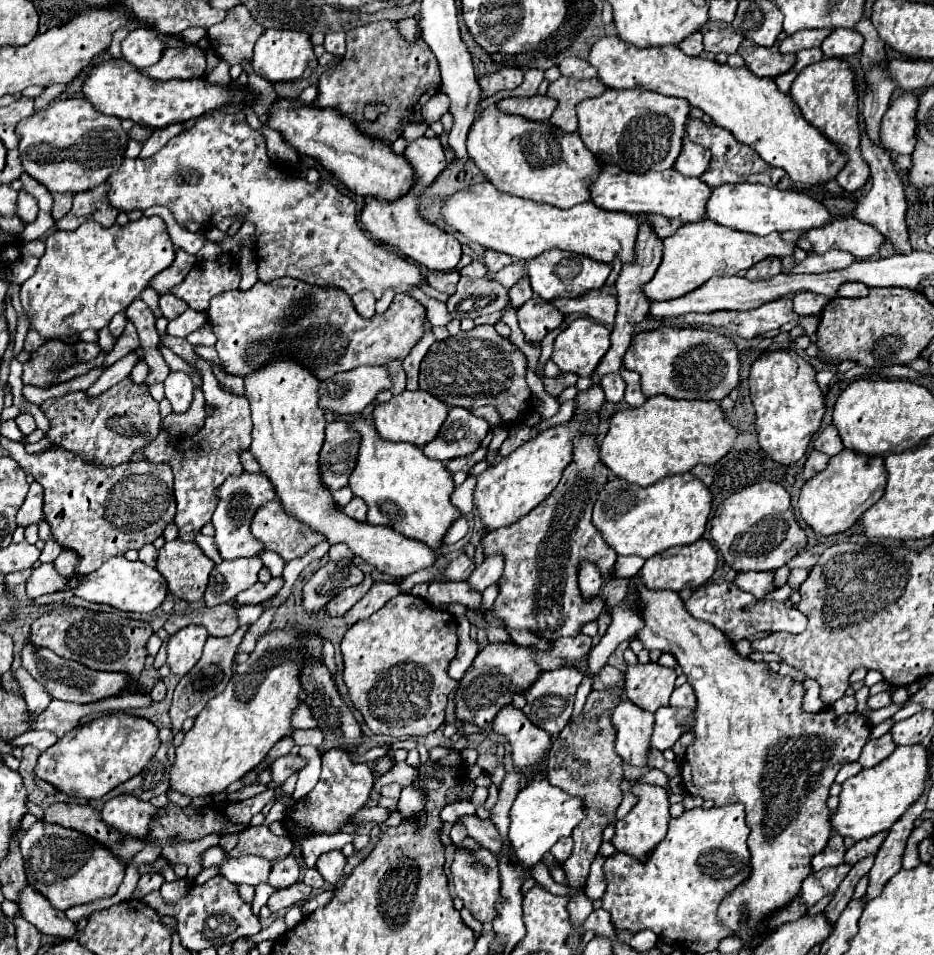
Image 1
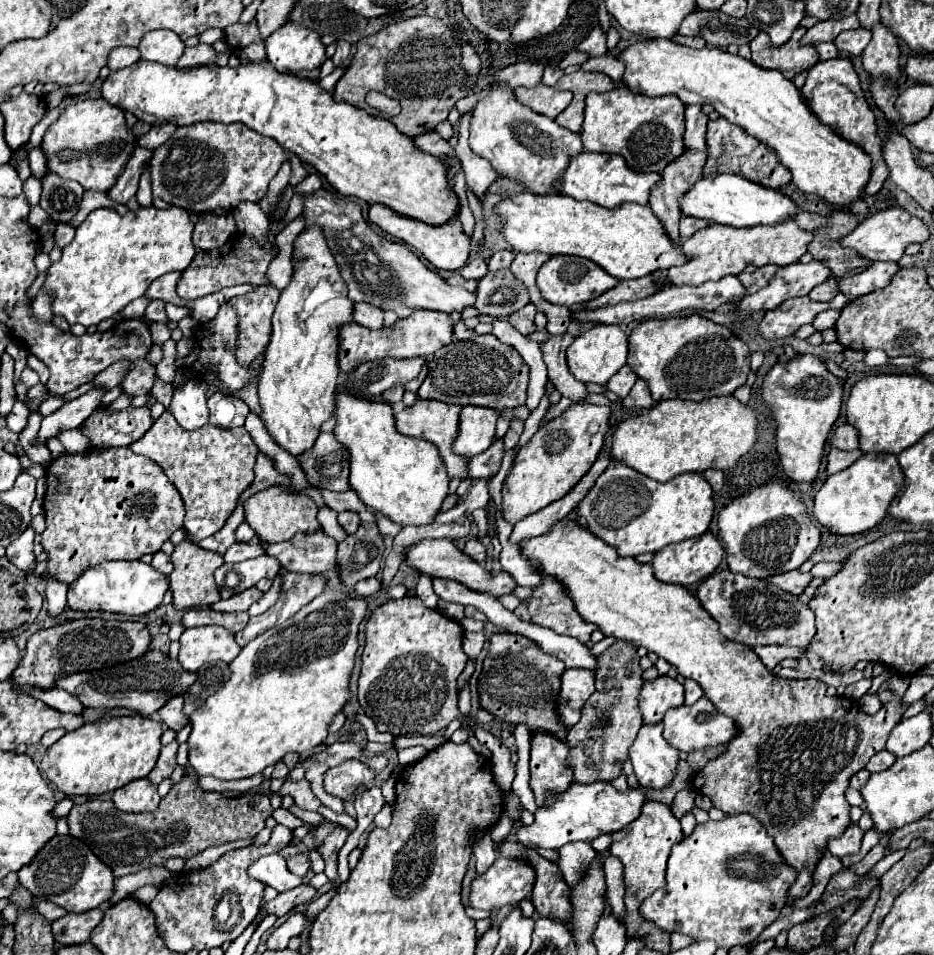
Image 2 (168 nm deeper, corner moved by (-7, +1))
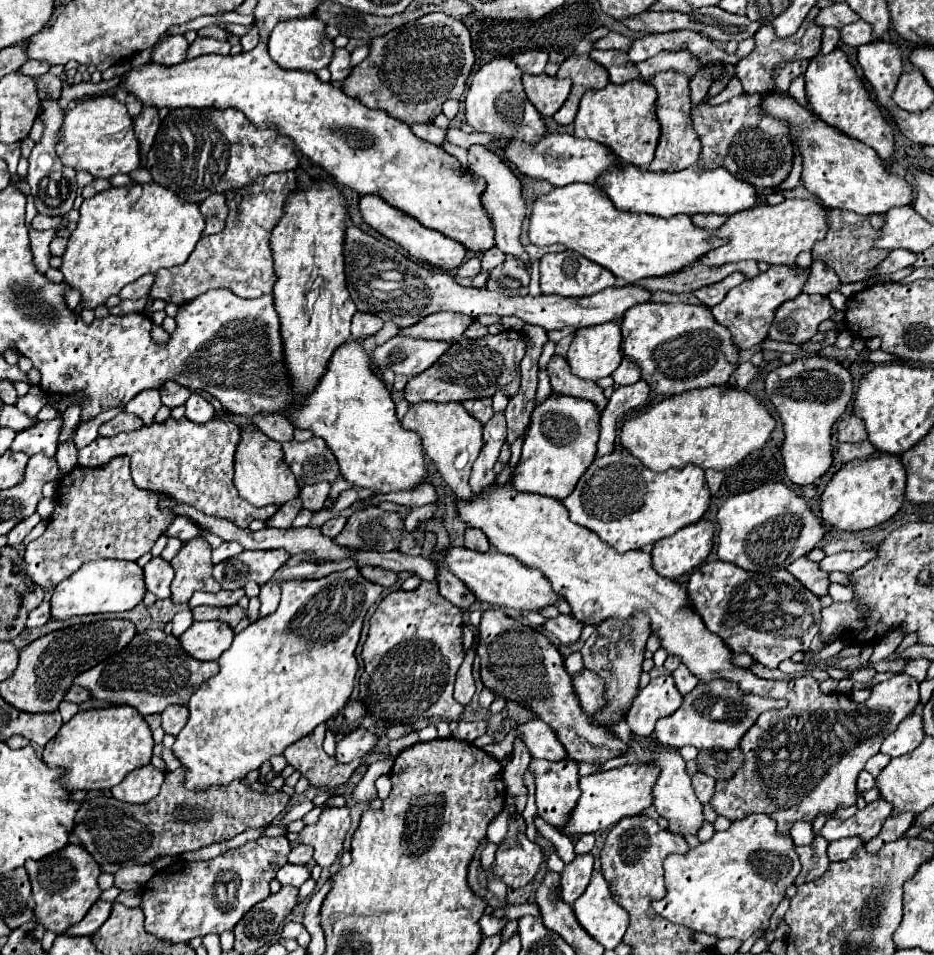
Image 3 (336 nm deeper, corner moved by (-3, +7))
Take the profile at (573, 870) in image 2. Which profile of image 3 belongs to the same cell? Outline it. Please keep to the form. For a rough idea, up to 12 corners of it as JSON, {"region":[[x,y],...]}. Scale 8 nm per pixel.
{"region":[[577,854],[561,874],[561,896],[575,902],[593,874],[593,854]]}

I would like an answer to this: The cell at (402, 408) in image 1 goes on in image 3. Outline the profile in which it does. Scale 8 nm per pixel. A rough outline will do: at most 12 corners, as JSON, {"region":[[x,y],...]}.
{"region":[[421,402],[401,420],[459,500],[483,448],[461,402]]}

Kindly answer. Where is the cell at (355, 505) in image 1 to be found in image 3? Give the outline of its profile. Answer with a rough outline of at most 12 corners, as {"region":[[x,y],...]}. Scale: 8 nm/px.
{"region":[[345,516],[331,518],[321,526],[325,536],[335,536],[345,528]]}

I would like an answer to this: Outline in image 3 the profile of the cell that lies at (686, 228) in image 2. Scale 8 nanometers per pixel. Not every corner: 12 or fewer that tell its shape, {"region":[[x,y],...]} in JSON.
{"region":[[695,214],[693,224],[703,230],[719,228],[727,216]]}

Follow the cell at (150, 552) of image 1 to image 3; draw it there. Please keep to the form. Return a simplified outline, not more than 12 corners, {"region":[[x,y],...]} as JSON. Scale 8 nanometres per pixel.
{"region":[[161,556],[145,564],[147,590],[169,598],[173,566]]}

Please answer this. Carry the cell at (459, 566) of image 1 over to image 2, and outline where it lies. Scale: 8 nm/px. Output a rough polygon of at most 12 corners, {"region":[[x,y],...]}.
{"region":[[477,538],[467,540],[465,550],[477,562],[487,558],[485,546]]}

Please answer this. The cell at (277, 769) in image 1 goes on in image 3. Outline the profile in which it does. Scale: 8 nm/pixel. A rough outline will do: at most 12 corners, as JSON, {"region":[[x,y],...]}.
{"region":[[363,728],[337,742],[335,760],[349,764],[375,746],[375,736]]}

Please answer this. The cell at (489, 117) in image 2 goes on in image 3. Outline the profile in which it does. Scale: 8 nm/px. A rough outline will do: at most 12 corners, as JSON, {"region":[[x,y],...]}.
{"region":[[495,58],[473,74],[465,118],[501,144],[549,134],[521,72]]}

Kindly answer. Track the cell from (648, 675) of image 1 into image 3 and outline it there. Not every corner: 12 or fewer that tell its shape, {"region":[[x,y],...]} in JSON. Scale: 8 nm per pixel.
{"region":[[673,676],[653,678],[625,716],[637,736],[651,736],[661,716],[683,702]]}

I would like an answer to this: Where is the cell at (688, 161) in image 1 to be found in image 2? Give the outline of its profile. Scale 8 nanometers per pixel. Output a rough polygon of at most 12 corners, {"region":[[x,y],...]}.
{"region":[[699,104],[685,108],[685,146],[705,150],[709,118]]}

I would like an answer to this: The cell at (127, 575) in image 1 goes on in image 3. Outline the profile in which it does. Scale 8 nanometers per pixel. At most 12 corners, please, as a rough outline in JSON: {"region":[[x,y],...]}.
{"region":[[101,558],[55,586],[53,618],[123,612],[147,592],[137,562]]}

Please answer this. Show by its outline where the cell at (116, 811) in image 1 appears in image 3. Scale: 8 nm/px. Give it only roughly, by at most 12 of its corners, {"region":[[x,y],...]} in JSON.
{"region":[[147,764],[111,788],[113,798],[145,804],[163,784],[163,772]]}

